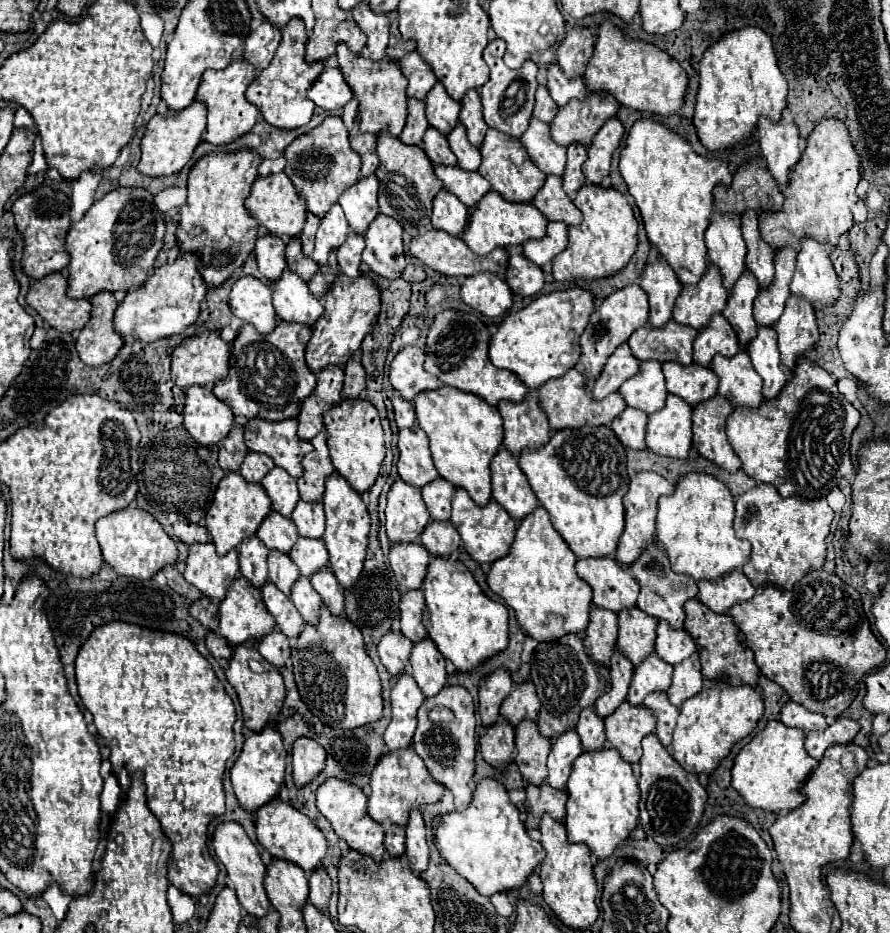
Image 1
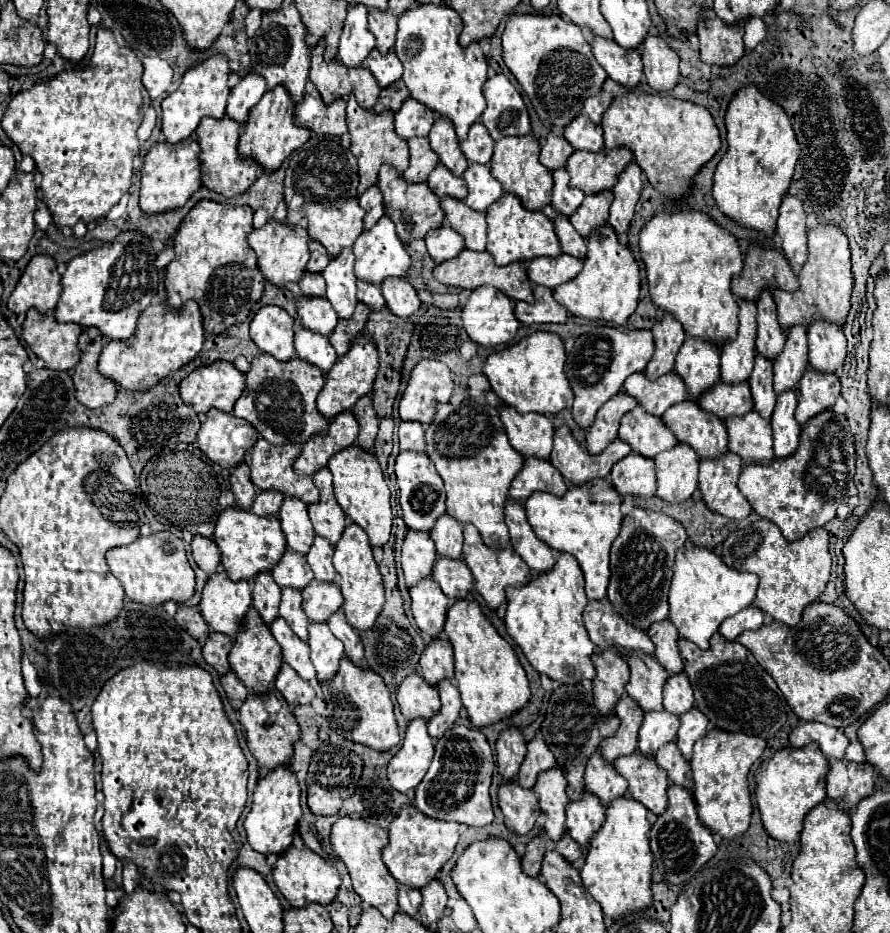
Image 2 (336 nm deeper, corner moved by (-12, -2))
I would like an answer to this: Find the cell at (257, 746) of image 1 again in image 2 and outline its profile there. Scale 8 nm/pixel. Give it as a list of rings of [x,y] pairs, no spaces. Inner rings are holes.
[[[278,766],[278,770],[270,770],[264,778],[258,780],[254,790],[252,808],[244,820],[244,830],[248,834],[248,842],[256,852],[262,854],[280,854],[292,844],[292,836],[296,832],[296,824],[302,816],[300,810],[300,784],[294,772],[288,766]]]

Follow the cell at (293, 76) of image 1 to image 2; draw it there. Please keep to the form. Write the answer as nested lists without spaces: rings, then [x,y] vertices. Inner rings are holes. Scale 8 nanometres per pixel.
[[[276,86],[262,96],[254,110],[250,110],[250,118],[240,130],[238,152],[246,158],[252,156],[258,164],[264,166],[264,170],[276,170],[286,160],[286,156],[292,150],[300,148],[308,138],[310,130],[306,130],[304,126],[296,126],[294,122],[294,102],[290,102],[290,92],[284,86]]]

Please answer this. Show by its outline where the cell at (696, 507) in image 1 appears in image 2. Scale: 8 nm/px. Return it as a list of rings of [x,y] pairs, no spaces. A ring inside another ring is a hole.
[[[692,546],[690,550],[682,548],[676,554],[674,578],[668,596],[670,620],[674,622],[682,638],[692,640],[706,650],[710,646],[712,634],[720,628],[722,620],[754,602],[756,588],[756,574],[728,568],[722,562],[722,556],[718,556],[714,550],[706,550],[706,546]]]

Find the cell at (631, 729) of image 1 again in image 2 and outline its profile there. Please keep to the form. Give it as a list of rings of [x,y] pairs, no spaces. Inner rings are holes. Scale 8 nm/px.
[[[636,750],[630,756],[618,758],[614,768],[628,780],[628,792],[634,800],[654,814],[662,814],[666,810],[668,778],[654,758],[646,758],[646,754],[638,754]]]

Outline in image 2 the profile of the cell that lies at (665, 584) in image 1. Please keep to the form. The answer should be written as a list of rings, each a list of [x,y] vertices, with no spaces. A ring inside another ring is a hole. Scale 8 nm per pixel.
[[[670,618],[662,622],[654,622],[654,626],[650,626],[648,630],[648,636],[656,644],[654,656],[658,658],[658,662],[670,674],[682,672],[682,656],[678,650],[678,630],[674,630],[674,624],[670,622]]]

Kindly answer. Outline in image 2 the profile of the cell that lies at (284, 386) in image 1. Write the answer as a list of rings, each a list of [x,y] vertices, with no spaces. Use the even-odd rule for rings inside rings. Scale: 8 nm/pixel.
[[[258,354],[252,360],[250,370],[246,372],[246,390],[236,400],[232,414],[242,420],[248,420],[260,432],[260,436],[274,446],[292,442],[304,444],[306,438],[314,434],[326,434],[328,430],[328,420],[316,408],[316,396],[322,390],[322,386],[324,386],[324,374],[322,370],[318,370],[318,366],[310,366],[308,362],[302,362],[302,358],[292,358],[290,362],[278,362],[270,354]]]

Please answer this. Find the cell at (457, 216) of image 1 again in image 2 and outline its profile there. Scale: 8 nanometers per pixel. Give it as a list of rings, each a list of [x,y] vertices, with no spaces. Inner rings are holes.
[[[440,226],[438,230],[430,230],[430,234],[426,234],[426,248],[428,254],[436,260],[436,264],[454,258],[462,248],[462,234],[454,234],[454,230],[450,230],[450,226]]]

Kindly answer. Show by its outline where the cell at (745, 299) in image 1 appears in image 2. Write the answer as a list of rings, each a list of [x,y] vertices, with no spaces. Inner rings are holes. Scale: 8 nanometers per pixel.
[[[756,354],[754,370],[748,382],[750,382],[750,390],[754,398],[754,408],[760,412],[760,416],[768,420],[776,404],[776,394],[772,388],[772,362],[766,356]]]

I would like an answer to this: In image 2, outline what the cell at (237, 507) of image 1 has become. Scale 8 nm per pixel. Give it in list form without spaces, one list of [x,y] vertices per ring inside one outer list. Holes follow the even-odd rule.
[[[238,508],[222,510],[216,524],[214,540],[222,554],[222,566],[226,568],[232,580],[252,580],[258,572],[270,570],[286,550],[286,540],[276,516],[258,518],[258,514],[248,510],[238,510]]]

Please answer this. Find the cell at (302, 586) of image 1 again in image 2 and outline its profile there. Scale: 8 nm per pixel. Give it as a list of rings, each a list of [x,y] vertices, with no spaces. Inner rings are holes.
[[[310,622],[308,626],[310,630],[310,658],[312,664],[316,668],[318,680],[328,680],[336,674],[338,670],[338,662],[344,656],[344,646],[342,642],[338,642],[338,638],[334,638],[334,634],[330,634],[330,628],[326,626],[326,622]]]

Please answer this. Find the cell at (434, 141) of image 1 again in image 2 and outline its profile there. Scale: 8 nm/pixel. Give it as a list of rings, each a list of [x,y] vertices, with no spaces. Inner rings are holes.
[[[436,166],[430,176],[428,176],[428,186],[434,190],[436,196],[452,196],[458,200],[464,200],[468,190],[466,190],[466,182],[462,176],[450,174],[450,170],[446,170],[446,166]]]

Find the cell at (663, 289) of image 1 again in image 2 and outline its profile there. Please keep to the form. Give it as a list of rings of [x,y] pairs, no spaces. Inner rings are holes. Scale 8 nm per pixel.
[[[664,314],[656,320],[652,334],[654,334],[656,350],[644,372],[648,378],[658,378],[674,368],[674,358],[686,338],[686,332],[682,330],[682,324],[676,318]]]

